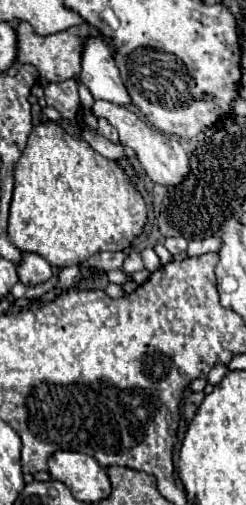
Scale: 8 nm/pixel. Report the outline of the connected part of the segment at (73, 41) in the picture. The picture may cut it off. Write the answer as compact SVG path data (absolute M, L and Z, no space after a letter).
M22 21L18 27L18 61L20 63L32 63L40 77L48 83L60 83L72 77L78 77L80 73L80 61L82 61L82 43L86 39L86 33L90 33L92 37L98 37L100 31L90 25L90 23L82 23L76 27L70 27L62 33L56 33L52 37L42 37L38 35L30 23Z

